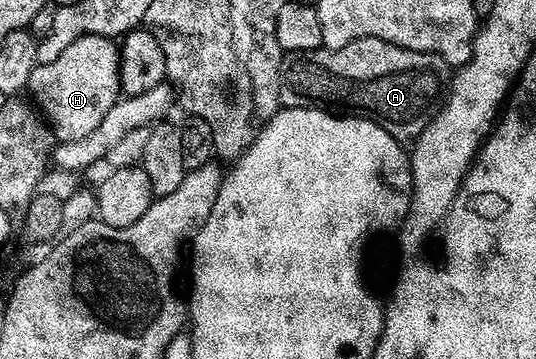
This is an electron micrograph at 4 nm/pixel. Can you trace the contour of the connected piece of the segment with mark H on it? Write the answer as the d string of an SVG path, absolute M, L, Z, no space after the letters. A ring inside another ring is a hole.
M108 36L76 38L76 42L72 42L60 58L56 58L56 62L38 63L34 67L28 92L34 95L33 103L52 125L52 131L59 141L92 134L92 130L100 126L104 114L108 114L120 98L119 45Z

